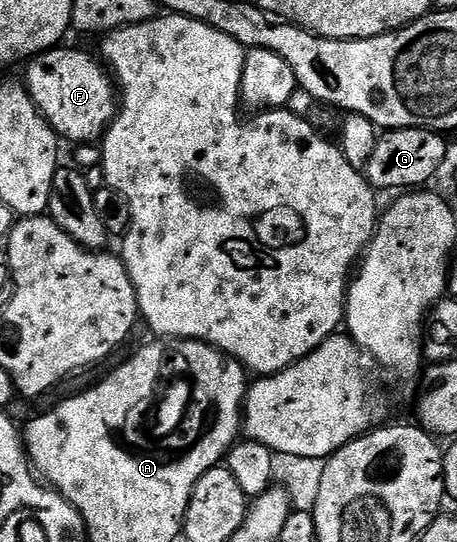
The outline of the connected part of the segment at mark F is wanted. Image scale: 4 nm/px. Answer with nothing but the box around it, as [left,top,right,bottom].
[24,46,120,142]

